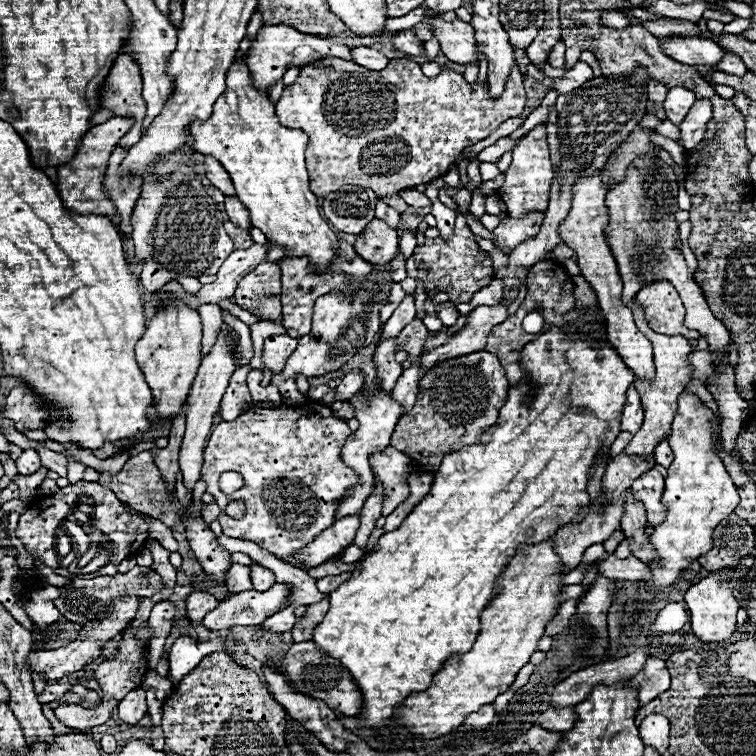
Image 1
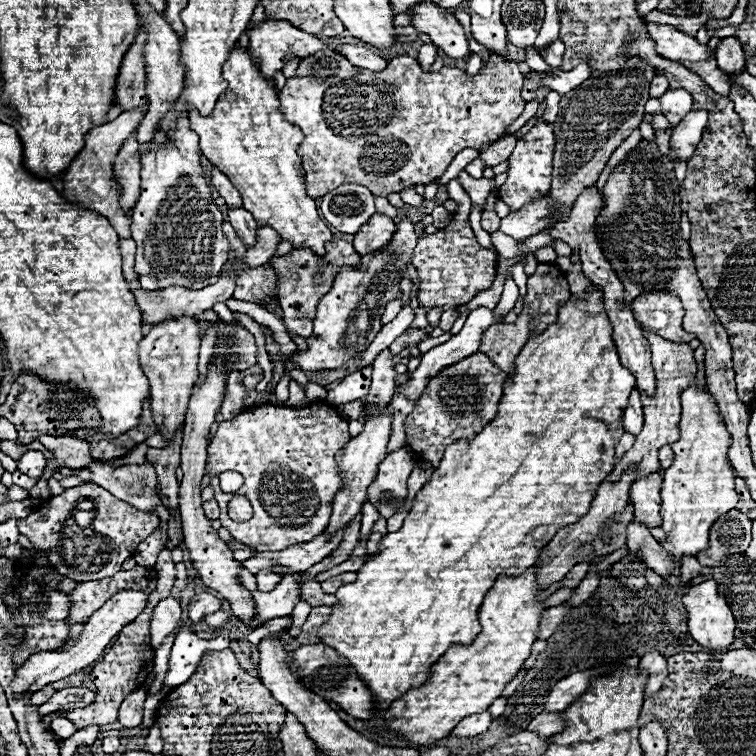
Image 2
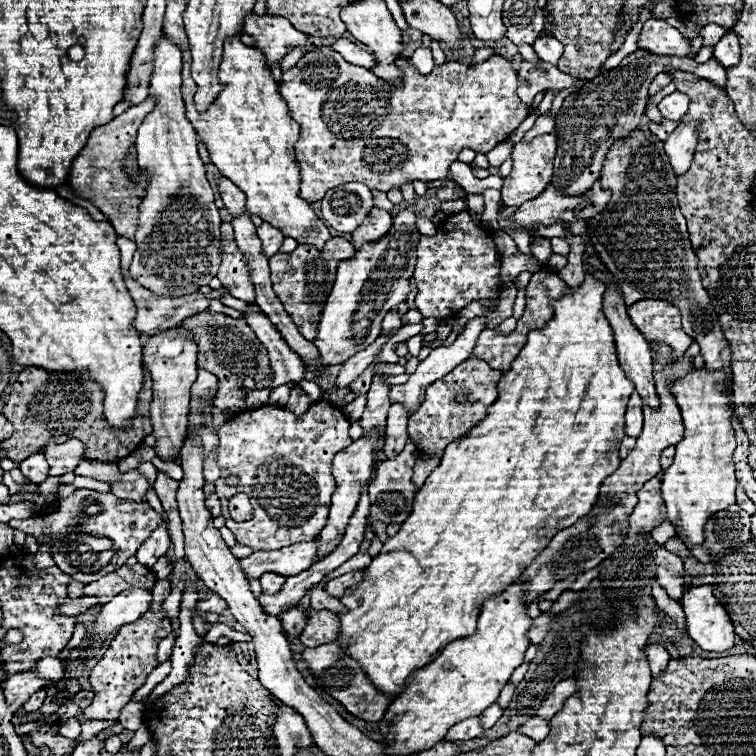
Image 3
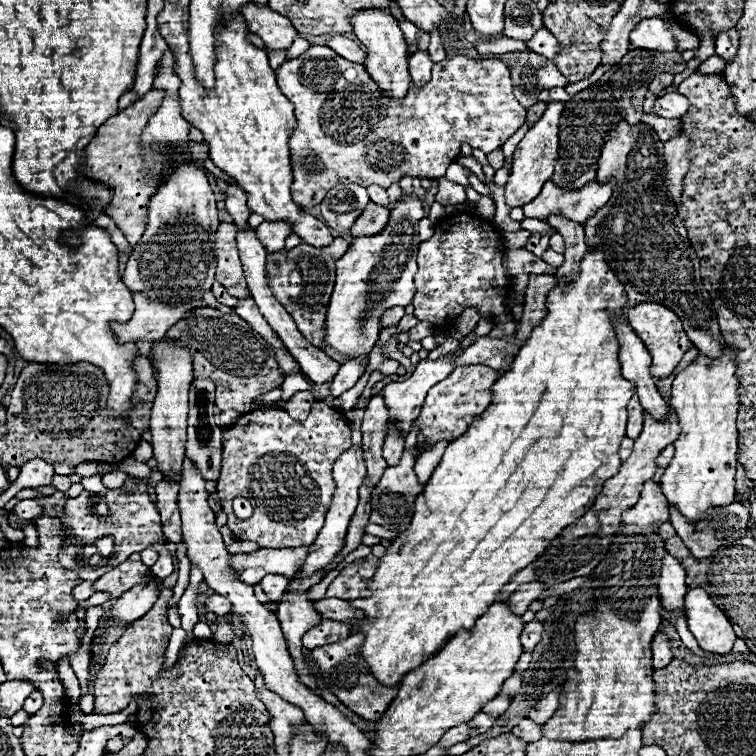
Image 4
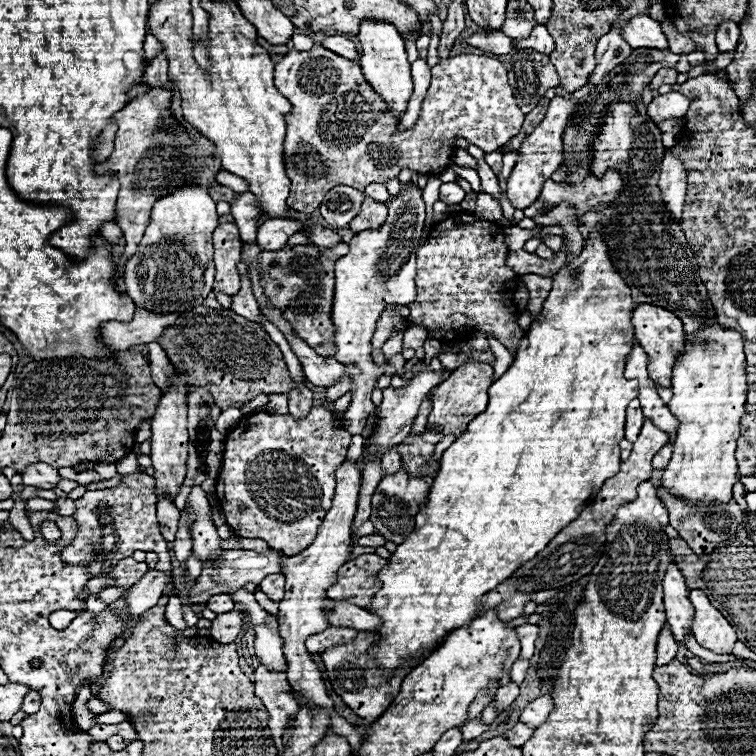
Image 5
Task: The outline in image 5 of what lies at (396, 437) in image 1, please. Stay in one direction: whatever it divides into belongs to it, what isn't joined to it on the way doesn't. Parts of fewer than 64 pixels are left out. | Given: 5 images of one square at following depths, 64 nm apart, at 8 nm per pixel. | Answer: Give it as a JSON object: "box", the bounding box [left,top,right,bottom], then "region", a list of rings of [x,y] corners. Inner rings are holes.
{"box":[428,362,492,436],"region":[[[474,362],[474,364],[464,364],[460,368],[456,368],[452,372],[452,376],[442,382],[432,398],[432,412],[428,416],[428,426],[442,426],[442,434],[454,434],[460,436],[462,432],[466,432],[466,426],[470,420],[474,420],[474,416],[482,414],[486,410],[488,404],[488,388],[492,384],[492,366],[490,364],[482,364],[482,362]]]}

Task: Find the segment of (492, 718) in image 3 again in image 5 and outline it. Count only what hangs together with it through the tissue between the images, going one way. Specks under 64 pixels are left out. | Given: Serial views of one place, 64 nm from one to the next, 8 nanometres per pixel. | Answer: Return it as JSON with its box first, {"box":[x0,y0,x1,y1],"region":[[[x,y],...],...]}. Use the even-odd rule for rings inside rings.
{"box":[462,718,488,744],"region":[[[480,718],[464,724],[464,728],[462,728],[462,744],[472,742],[474,738],[478,738],[478,736],[480,736],[482,732],[486,732],[486,730],[488,730],[488,724],[482,724]]]}

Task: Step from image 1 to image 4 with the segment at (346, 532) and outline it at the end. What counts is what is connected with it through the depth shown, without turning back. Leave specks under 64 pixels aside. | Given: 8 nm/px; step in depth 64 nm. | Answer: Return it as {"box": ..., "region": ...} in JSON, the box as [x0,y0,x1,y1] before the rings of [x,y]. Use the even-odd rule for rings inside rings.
{"box":[232,548,306,584],"region":[[[260,548],[250,554],[232,554],[232,570],[244,584],[260,584],[266,574],[284,574],[288,578],[300,568],[306,558],[306,548],[294,550],[266,550]]]}

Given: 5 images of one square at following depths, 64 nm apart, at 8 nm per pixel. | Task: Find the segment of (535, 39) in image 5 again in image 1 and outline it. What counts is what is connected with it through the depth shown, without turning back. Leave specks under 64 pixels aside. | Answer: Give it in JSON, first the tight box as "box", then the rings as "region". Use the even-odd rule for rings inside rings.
{"box":[548,40,564,68],"region":[[[562,40],[548,54],[548,64],[552,64],[554,68],[562,68],[564,66],[564,44],[562,44]]]}

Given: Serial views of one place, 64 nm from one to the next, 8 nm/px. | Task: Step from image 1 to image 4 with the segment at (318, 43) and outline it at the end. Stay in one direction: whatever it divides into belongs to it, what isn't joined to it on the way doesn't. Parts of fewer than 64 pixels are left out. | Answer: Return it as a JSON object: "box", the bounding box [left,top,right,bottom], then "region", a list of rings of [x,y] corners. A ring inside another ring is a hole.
{"box":[242,2,298,50],"region":[[[248,2],[242,6],[242,16],[246,18],[250,32],[258,34],[266,48],[286,50],[298,36],[298,30],[292,26],[292,22],[286,16],[270,10],[268,4],[258,6],[256,2]]]}

